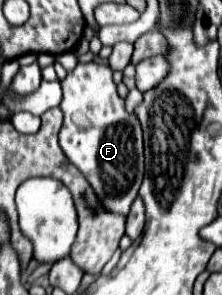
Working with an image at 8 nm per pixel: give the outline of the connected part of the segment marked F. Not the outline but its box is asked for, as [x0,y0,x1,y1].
[59,61,143,215]

